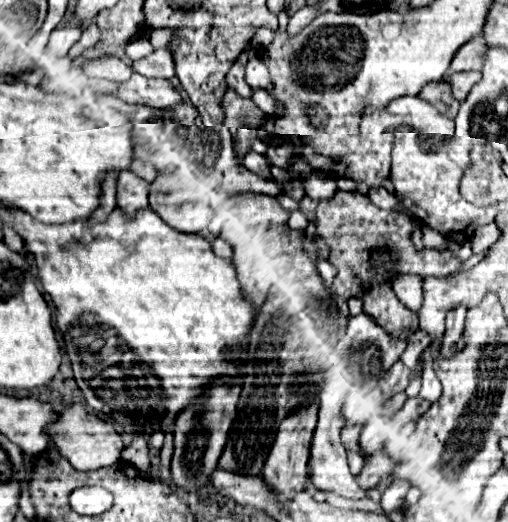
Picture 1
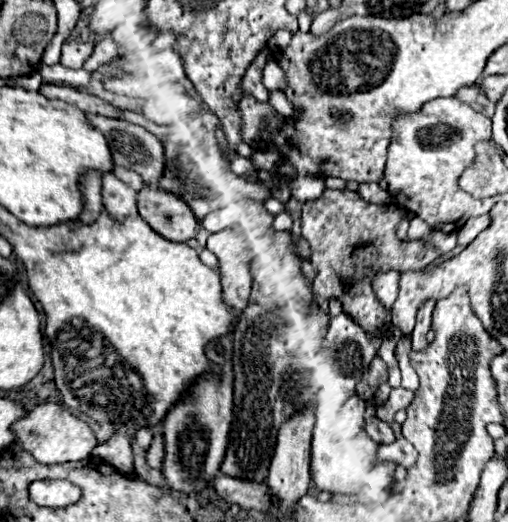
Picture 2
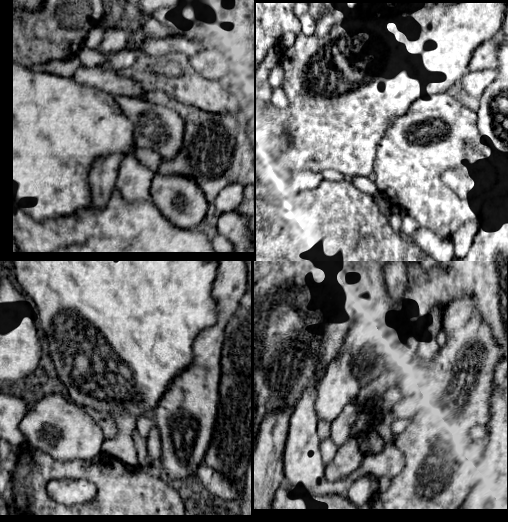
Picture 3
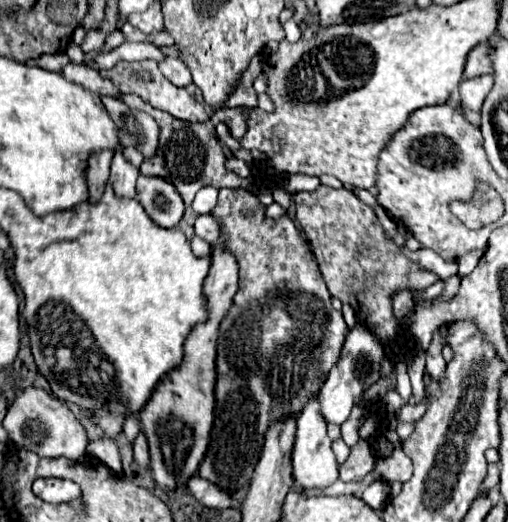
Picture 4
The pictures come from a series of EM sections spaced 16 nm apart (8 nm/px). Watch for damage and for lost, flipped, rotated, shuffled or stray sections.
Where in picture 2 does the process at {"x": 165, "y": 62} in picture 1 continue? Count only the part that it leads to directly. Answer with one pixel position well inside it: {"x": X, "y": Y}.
{"x": 165, "y": 66}

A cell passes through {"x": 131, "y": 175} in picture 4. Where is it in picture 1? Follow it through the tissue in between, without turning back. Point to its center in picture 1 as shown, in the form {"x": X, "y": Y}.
{"x": 132, "y": 193}

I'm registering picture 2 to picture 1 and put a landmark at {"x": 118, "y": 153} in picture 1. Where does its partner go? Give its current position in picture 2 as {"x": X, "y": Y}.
{"x": 98, "y": 157}

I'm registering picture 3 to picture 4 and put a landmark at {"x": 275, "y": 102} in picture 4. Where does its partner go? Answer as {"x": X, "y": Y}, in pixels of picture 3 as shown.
{"x": 287, "y": 97}

